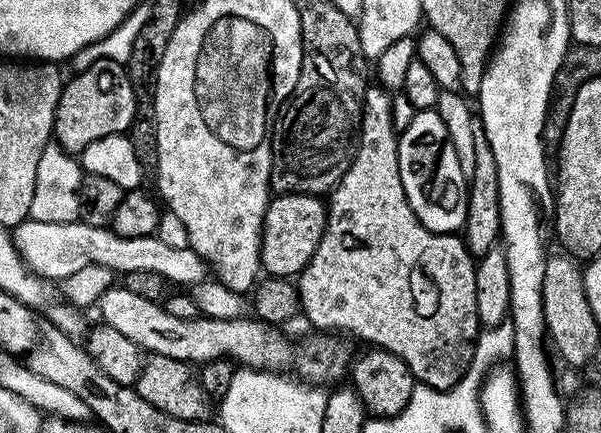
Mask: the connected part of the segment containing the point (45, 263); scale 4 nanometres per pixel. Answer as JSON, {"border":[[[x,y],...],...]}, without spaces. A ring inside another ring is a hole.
{"border":[[[27,221],[21,224],[18,233],[16,246],[23,260],[28,261],[29,266],[38,273],[66,271],[67,276],[72,276],[85,271],[87,267],[97,265],[99,267],[113,267],[118,273],[151,271],[171,284],[198,285],[204,279],[202,276],[203,264],[189,246],[184,249],[172,249],[172,245],[164,245],[164,241],[160,241],[154,235],[125,239],[119,235],[107,233],[101,227],[90,227],[81,221],[76,223]],[[106,233],[107,235],[105,235]],[[58,247],[62,247],[62,251]]]}

